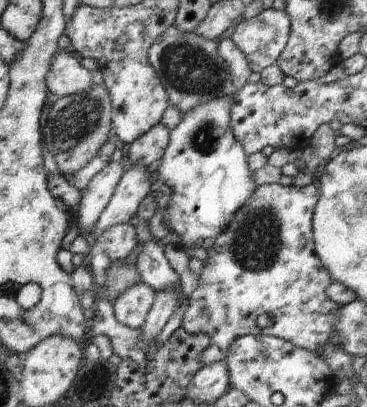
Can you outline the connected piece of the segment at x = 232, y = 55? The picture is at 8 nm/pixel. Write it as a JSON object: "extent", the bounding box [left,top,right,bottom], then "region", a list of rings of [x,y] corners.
{"extent":[155,40,259,252],"region":[[[221,40],[219,54],[231,68],[231,78],[237,88],[235,94],[209,100],[185,112],[183,122],[171,130],[171,146],[155,172],[155,178],[173,190],[165,218],[167,228],[181,236],[177,248],[183,252],[193,248],[209,252],[209,248],[215,248],[219,236],[231,226],[231,220],[235,220],[235,216],[255,198],[255,192],[259,192],[255,172],[249,168],[249,154],[231,128],[231,108],[235,106],[235,96],[247,88],[247,80],[253,74],[251,62],[233,40]]]}

